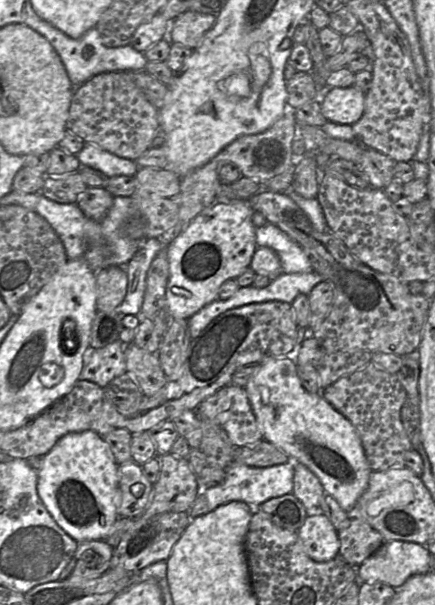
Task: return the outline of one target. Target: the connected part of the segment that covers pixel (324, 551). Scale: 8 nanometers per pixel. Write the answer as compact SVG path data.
M325 514L308 515L298 534L306 553L316 562L332 560L339 553L338 531Z

